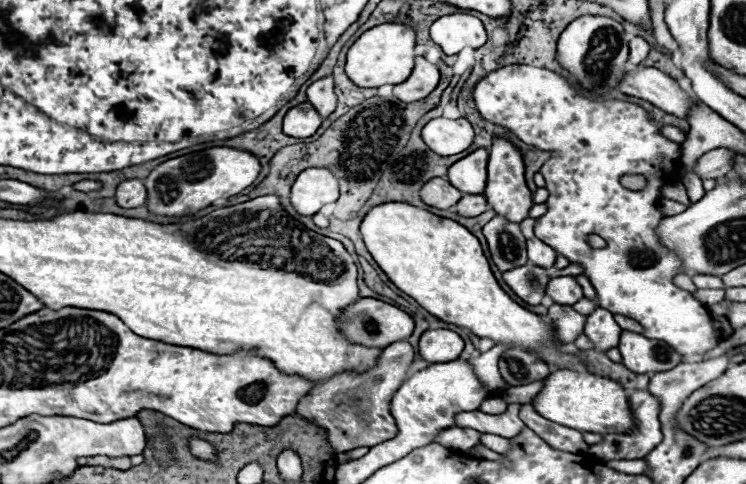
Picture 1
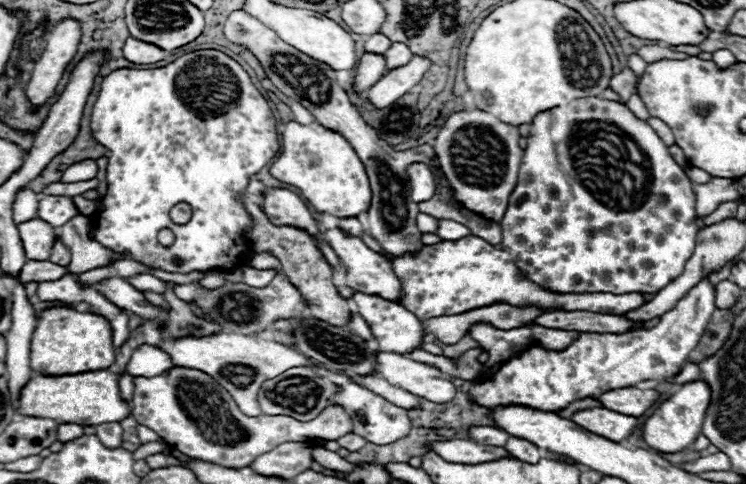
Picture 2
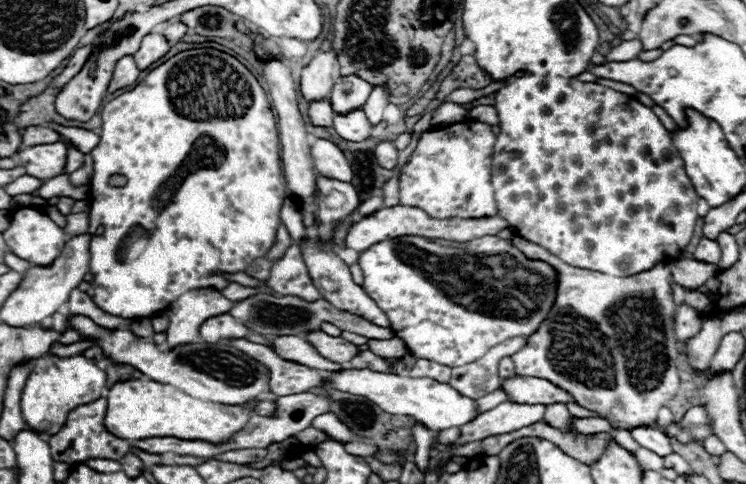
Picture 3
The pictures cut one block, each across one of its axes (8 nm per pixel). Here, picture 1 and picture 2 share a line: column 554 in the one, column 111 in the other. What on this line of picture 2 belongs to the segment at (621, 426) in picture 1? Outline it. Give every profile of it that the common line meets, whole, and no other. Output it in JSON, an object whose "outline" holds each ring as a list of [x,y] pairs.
{"outline":[[[110,370],[82,372],[70,376],[40,376],[34,374],[30,382],[24,386],[18,402],[18,414],[28,416],[36,414],[38,418],[56,418],[64,424],[80,424],[80,426],[98,426],[106,422],[120,422],[132,414],[130,404],[122,400],[118,378],[94,378],[114,374]]]}

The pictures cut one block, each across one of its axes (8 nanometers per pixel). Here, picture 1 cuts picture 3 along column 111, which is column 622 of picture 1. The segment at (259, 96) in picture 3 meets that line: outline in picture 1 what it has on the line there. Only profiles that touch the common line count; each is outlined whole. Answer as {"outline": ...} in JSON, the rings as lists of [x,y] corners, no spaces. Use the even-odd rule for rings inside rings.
{"outline":[[[512,64],[490,72],[476,84],[474,102],[486,120],[504,126],[538,150],[552,152],[552,158],[540,170],[546,178],[546,190],[550,192],[550,198],[546,202],[548,212],[538,218],[536,234],[542,238],[542,242],[554,246],[558,254],[586,268],[584,274],[592,280],[598,292],[600,308],[606,308],[612,314],[626,314],[634,318],[642,326],[642,336],[648,340],[662,340],[682,356],[706,354],[724,340],[714,332],[710,310],[690,292],[674,286],[672,278],[682,272],[680,262],[676,254],[670,254],[670,250],[662,248],[654,230],[654,226],[658,226],[658,222],[664,218],[656,208],[660,198],[658,186],[674,180],[674,174],[680,168],[680,144],[662,138],[660,126],[650,122],[640,106],[612,98],[582,98],[566,78],[546,68],[528,64]],[[626,174],[642,174],[646,176],[648,184],[642,190],[628,190],[620,184],[620,178]],[[588,234],[602,236],[606,240],[606,248],[590,248],[586,242]]]}

